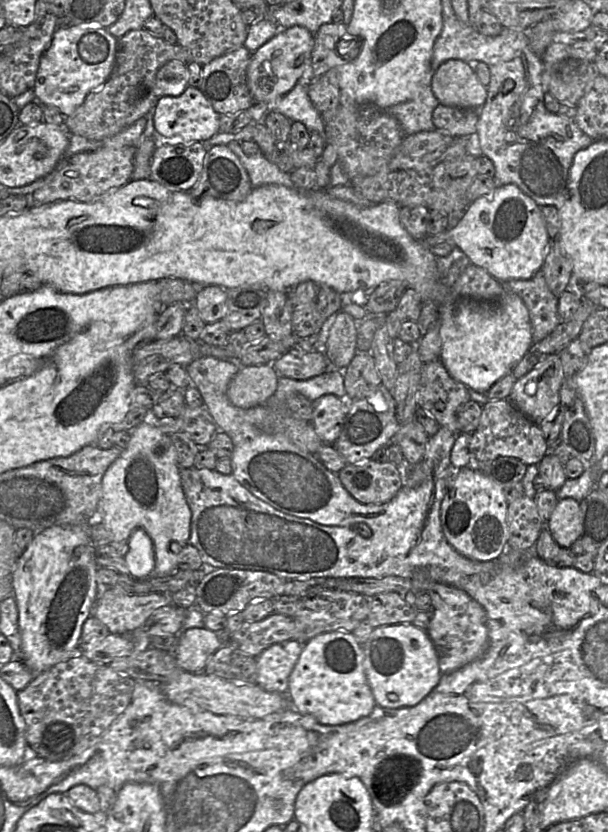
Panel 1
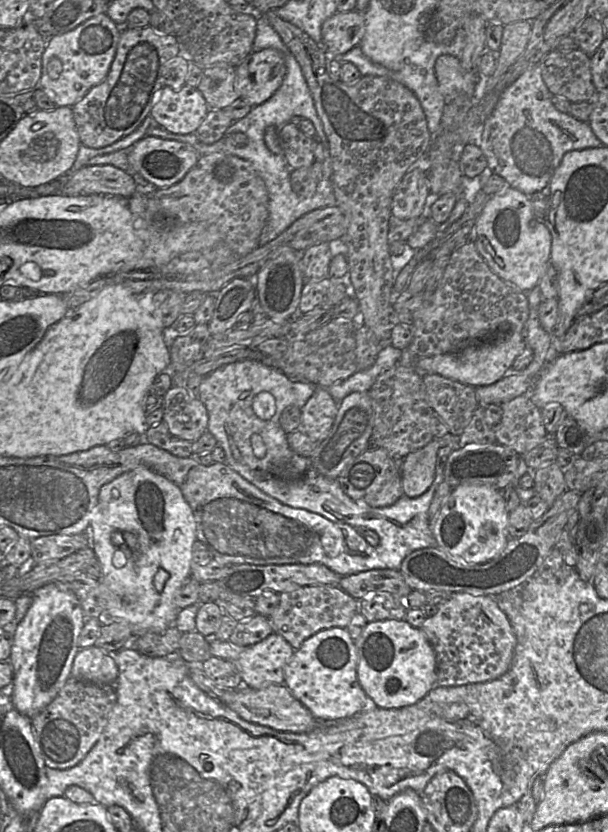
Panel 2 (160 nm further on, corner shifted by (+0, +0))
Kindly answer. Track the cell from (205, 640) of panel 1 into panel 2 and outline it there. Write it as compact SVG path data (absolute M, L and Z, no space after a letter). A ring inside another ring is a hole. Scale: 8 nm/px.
M272 633L262 641L250 646L238 646L229 640L210 638L211 655L235 662L242 678L242 686L253 689L283 684L284 669L293 656L294 651L293 647L276 633Z

